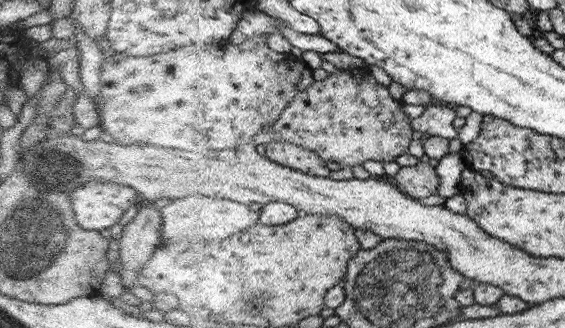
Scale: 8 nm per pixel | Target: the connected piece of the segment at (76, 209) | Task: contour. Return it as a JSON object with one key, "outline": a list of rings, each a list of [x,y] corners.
{"outline":[[[92,179],[73,189],[71,207],[80,227],[99,232],[119,223],[124,211],[140,197],[133,187]]]}

